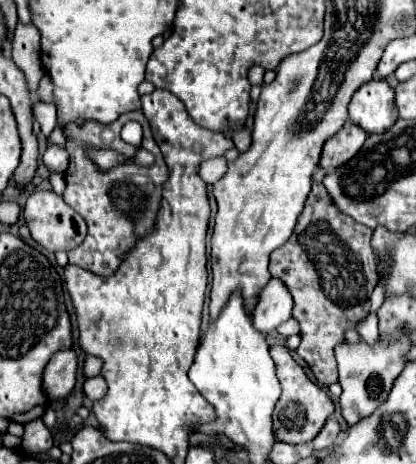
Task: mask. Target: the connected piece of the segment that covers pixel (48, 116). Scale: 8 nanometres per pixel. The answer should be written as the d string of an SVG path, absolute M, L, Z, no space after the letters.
M35 101L32 105L35 120L39 123L41 133L48 137L58 125L56 107L53 103Z

